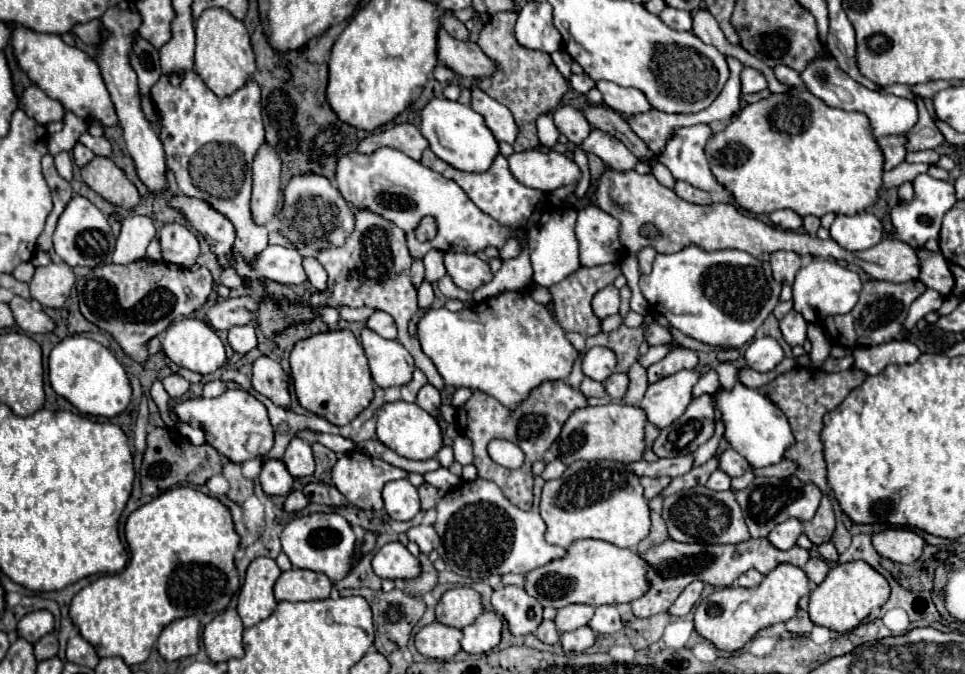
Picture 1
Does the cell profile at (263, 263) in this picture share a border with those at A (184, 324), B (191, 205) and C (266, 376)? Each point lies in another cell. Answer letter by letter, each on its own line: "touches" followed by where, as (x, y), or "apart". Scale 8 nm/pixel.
A: apart
B: touches (228, 255)
C: apart

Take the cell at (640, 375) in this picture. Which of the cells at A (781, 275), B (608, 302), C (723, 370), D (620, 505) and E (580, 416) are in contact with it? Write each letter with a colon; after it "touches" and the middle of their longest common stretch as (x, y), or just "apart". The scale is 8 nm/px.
A: apart
B: apart
C: apart
D: apart
E: touches (629, 403)

